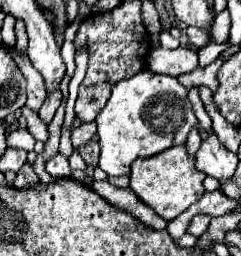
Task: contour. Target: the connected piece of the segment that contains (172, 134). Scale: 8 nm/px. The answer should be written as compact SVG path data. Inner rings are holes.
M141 69L141 73L115 83L111 97L95 119L101 147L99 167L107 175L129 175L135 159L147 159L173 145L185 145L189 131L197 127L197 117L187 93L189 89L175 77L157 75L149 69Z

